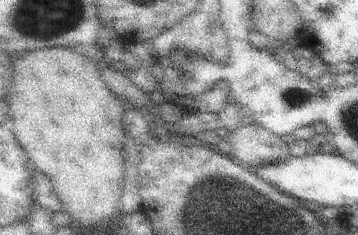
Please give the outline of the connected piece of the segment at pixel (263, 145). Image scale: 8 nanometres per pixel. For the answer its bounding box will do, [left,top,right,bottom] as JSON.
[225,121,290,170]

